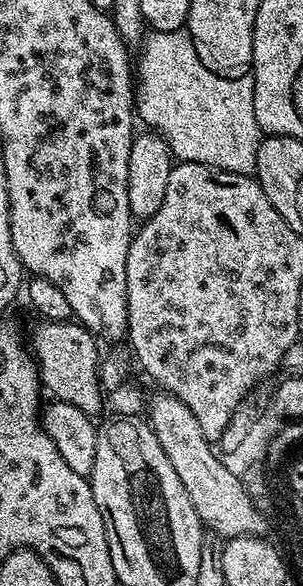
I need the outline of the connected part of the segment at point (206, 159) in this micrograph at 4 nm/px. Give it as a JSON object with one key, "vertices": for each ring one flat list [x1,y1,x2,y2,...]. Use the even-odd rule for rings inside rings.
{"vertices":[[185,29,173,30,172,32,162,32,160,30,150,30,143,37,140,43,142,49,142,59,136,62,136,114,139,119,142,118,147,122,147,127,153,128,158,134,165,139,170,147,170,152,178,162,195,162,196,164,204,164,211,166,217,170,224,172,232,172,233,174,254,174,256,168,256,152,264,137,264,132,260,128,260,124,256,120,256,108,254,107,254,78,243,76,241,78,225,78,216,72,212,72,208,68,204,68,204,64,200,64,200,56,196,56,196,48,194,42]]}

